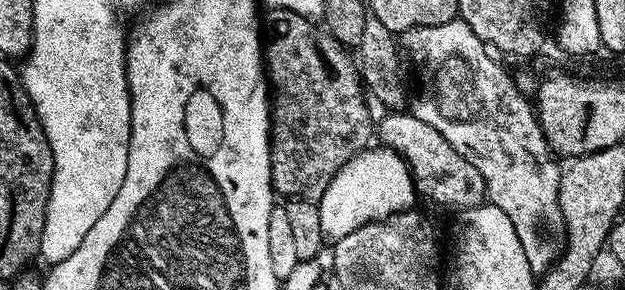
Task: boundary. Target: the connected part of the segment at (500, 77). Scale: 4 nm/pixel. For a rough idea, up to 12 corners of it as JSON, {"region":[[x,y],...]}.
{"region":[[462,19],[399,33],[410,111],[484,179],[543,274],[561,165],[529,97]]}

